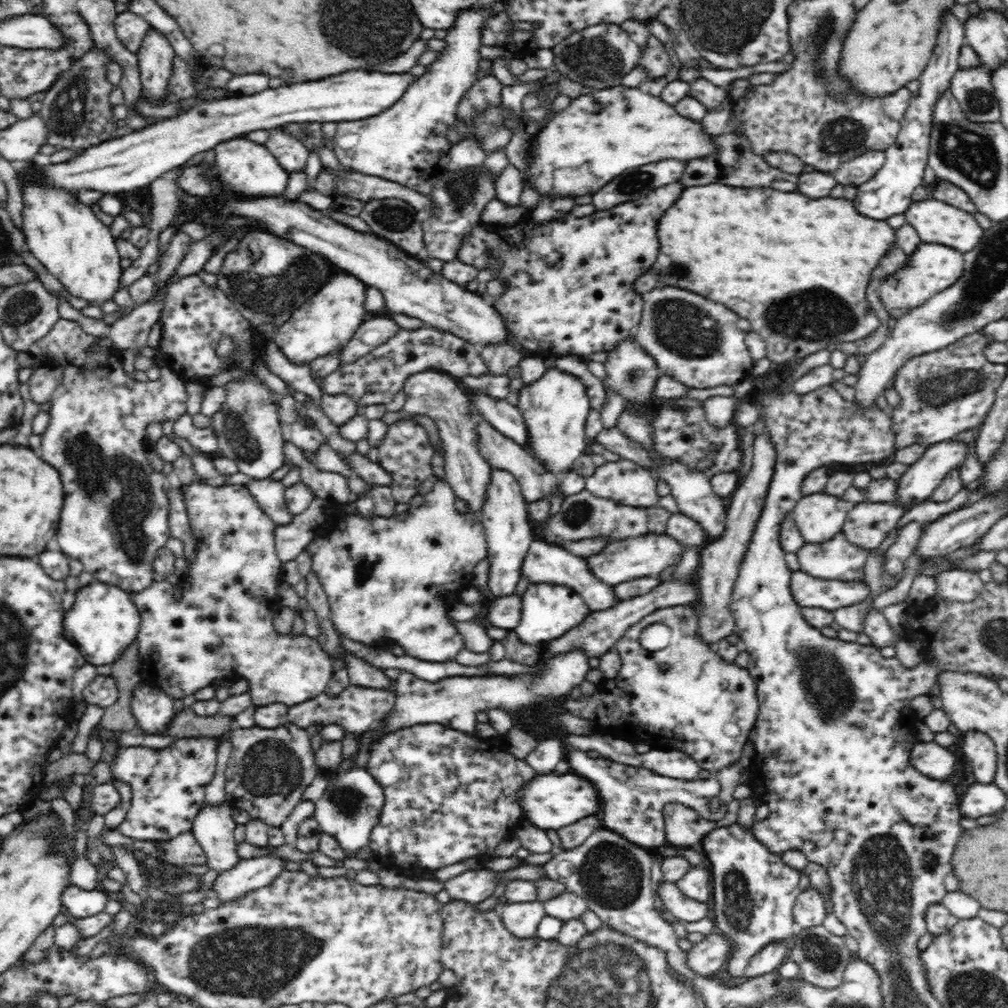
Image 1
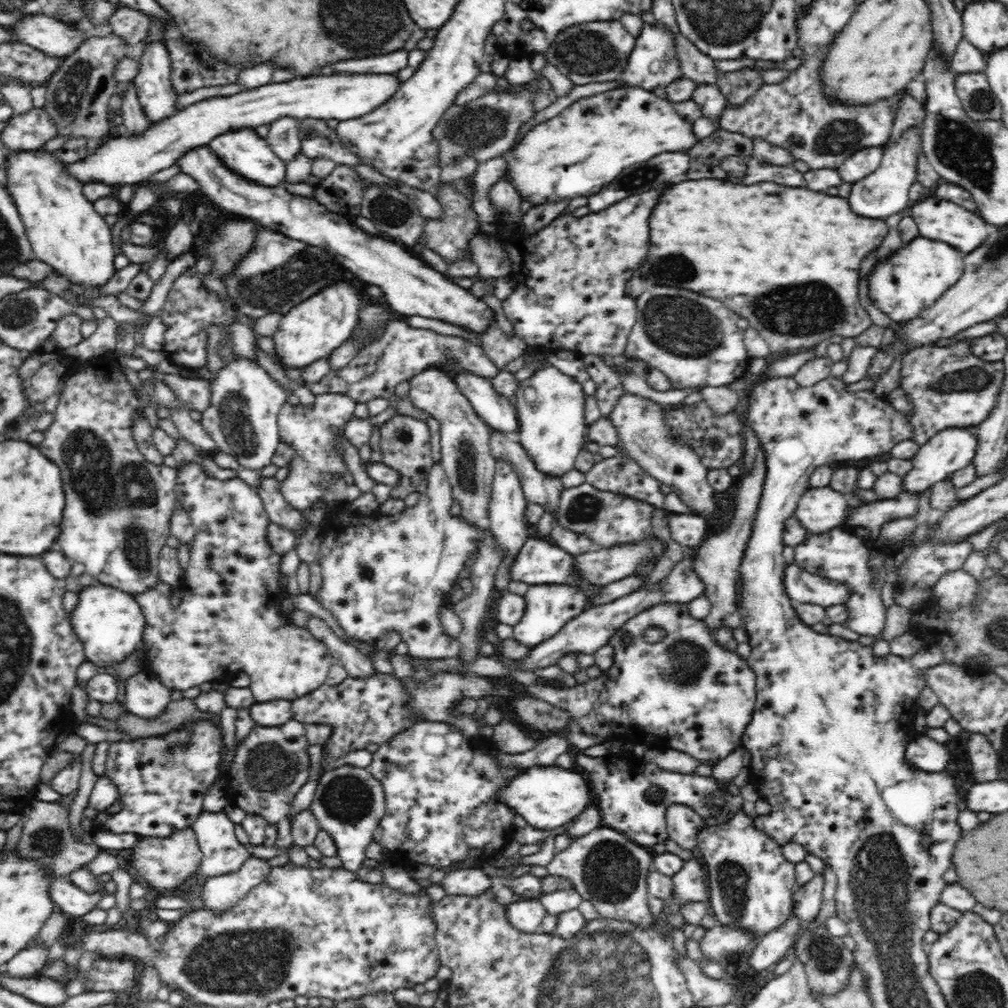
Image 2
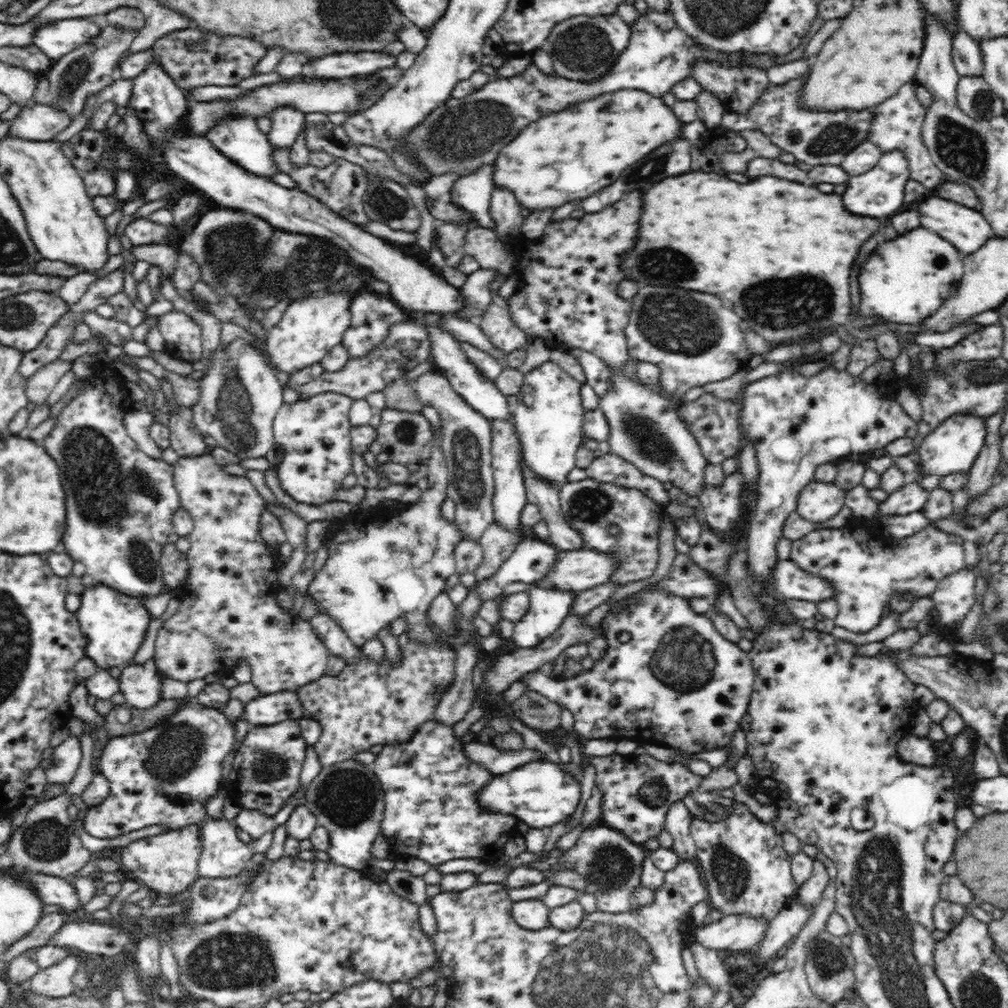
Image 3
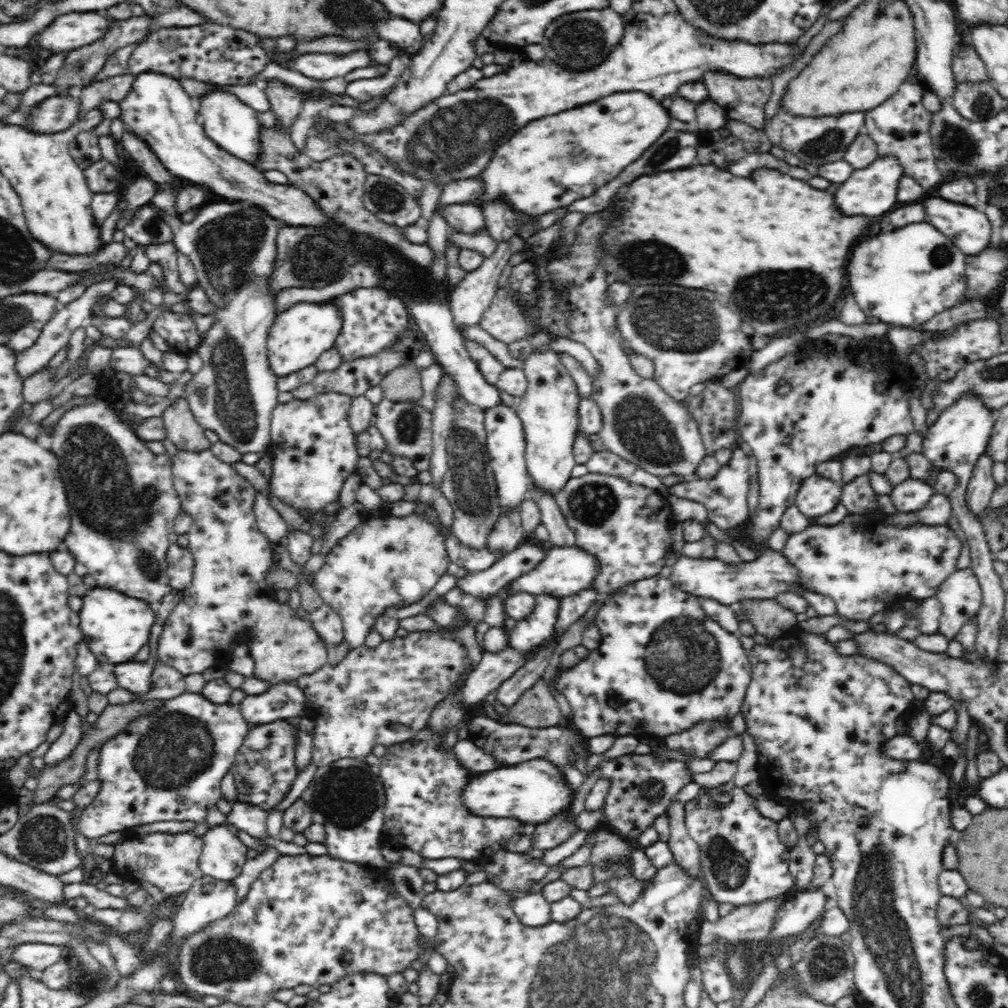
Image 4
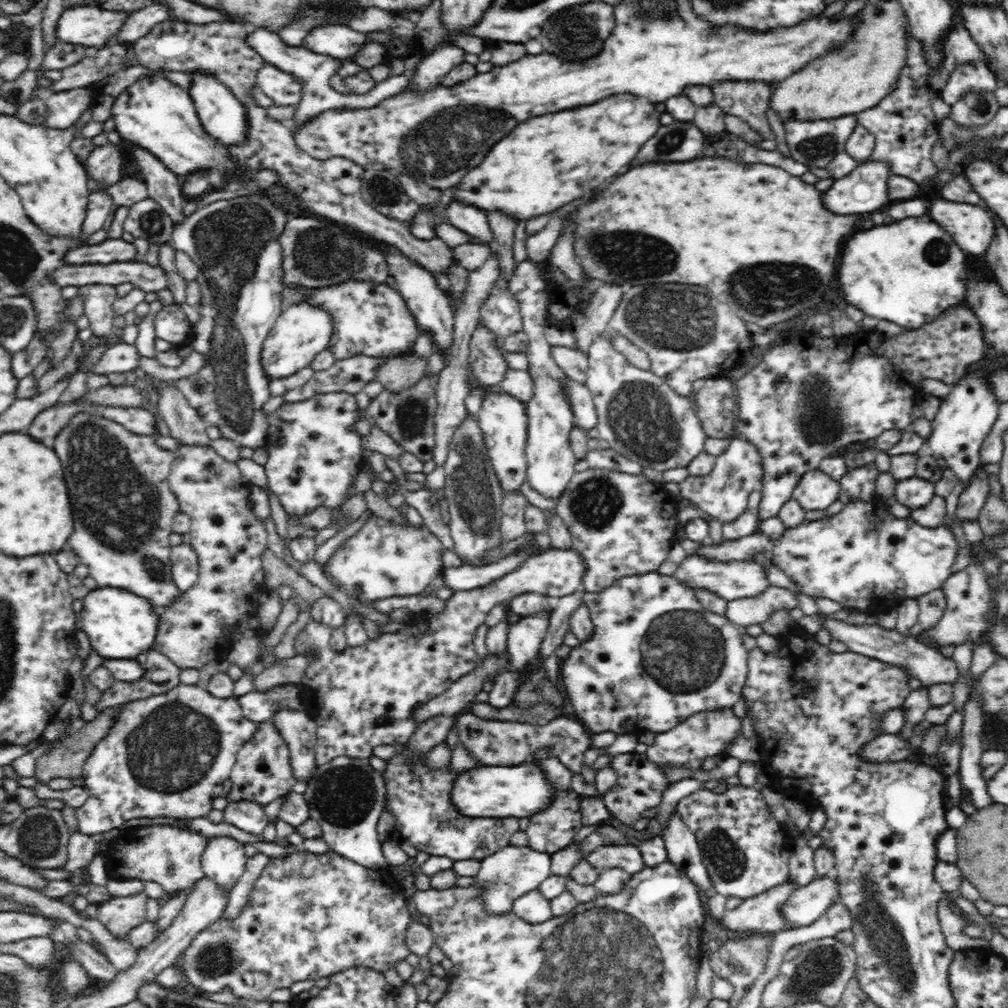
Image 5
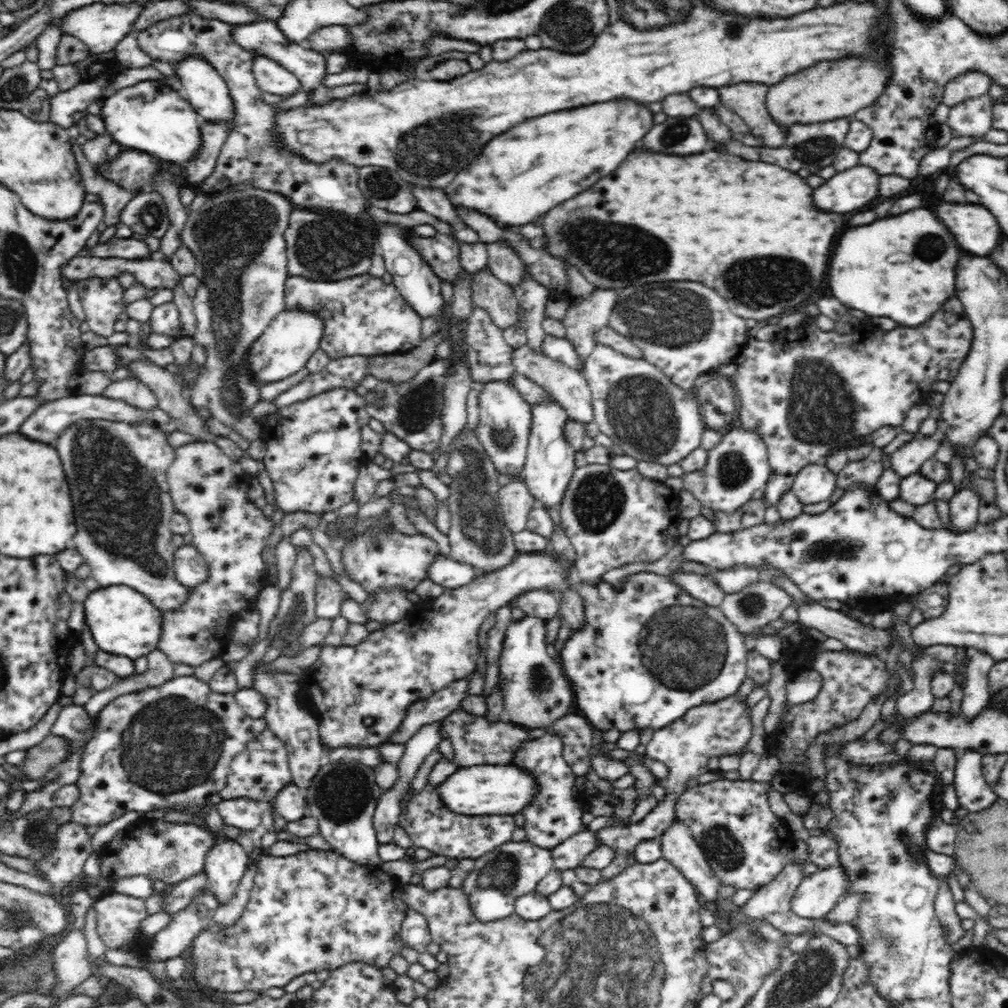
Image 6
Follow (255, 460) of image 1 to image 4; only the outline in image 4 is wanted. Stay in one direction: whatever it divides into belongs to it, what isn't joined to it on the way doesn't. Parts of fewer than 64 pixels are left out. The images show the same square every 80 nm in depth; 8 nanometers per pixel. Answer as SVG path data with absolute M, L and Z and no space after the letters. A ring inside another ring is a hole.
M217 199L198 208L195 219L189 223L163 211L161 217L172 229L171 242L178 252L193 262L200 288L216 307L213 315L217 321L201 337L200 345L196 348L204 361L203 368L187 383L183 397L189 402L196 422L204 430L215 432L224 444L229 444L241 455L248 452L268 453L272 448L271 418L278 405L279 394L277 376L270 369L267 355L267 336L278 316L275 305L277 296L270 291L269 278L273 273L277 253L276 237L282 222L274 220L260 206L254 206L248 201L226 202Z

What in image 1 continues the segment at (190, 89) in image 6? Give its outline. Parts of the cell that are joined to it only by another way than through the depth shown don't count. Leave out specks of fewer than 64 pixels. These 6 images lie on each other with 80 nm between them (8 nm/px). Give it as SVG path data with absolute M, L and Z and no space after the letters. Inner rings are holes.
M243 135L230 138L214 148L216 161L214 167L219 180L227 192L237 196L258 198L258 196L280 196L285 191L288 173L276 161L276 158L266 149L266 146L252 143Z

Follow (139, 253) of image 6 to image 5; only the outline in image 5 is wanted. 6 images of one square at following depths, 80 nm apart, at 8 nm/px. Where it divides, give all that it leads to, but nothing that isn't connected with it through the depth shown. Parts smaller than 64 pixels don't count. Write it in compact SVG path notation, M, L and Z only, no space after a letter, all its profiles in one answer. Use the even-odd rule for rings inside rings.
M105 239L103 242L82 244L66 251L62 257L65 264L110 264L110 262L134 261L136 248L124 239Z

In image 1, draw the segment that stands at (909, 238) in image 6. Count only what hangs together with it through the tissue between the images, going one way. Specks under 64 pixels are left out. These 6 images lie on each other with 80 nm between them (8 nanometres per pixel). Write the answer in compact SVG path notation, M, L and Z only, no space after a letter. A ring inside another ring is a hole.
M922 244L918 248L920 250L914 252L892 278L882 282L882 288L880 288L880 298L882 298L884 308L890 316L896 319L906 314L906 311L911 308L925 303L934 294L939 294L953 286L963 275L962 272L965 269L963 253L958 250L952 250L952 248L940 246L940 244Z

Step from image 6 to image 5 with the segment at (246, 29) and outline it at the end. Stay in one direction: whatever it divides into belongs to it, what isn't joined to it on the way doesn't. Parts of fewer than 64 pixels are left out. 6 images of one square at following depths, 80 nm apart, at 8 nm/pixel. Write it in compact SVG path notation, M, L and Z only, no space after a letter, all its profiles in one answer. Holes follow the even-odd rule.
M254 30L250 36L250 40L247 39L247 44L257 53L264 58L265 62L276 66L279 70L295 75L304 83L302 84L302 96L300 104L298 104L298 110L294 112L293 121L295 126L302 126L306 124L308 120L312 120L314 116L318 116L320 112L324 110L332 110L332 108L348 108L348 110L358 110L358 108L374 108L378 106L384 98L388 96L394 96L394 94L380 94L376 90L364 94L364 96L356 96L356 94L338 94L336 90L330 88L330 78L337 76L340 68L340 59L334 59L330 56L315 54L310 50L300 46L292 47L284 45L284 42L280 39L278 32L268 32L268 30Z

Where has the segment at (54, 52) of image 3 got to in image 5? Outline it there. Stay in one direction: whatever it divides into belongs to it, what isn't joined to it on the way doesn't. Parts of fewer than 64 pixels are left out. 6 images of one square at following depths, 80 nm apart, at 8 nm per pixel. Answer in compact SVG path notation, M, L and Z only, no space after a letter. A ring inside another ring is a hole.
M82 5L63 12L56 26L58 42L95 49L110 46L122 32L128 12L112 12L101 6Z

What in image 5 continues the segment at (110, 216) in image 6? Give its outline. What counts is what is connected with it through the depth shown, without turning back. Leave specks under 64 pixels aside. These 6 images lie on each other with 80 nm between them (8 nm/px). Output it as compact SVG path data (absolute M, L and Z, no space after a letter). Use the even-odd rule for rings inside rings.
M88 176L88 189L90 192L98 191L108 193L112 197L112 206L119 208L120 206L132 206L144 198L148 198L148 187L142 178L124 177L116 184L110 186L103 186L99 182L89 178Z

